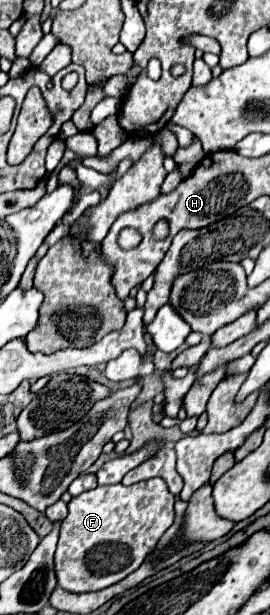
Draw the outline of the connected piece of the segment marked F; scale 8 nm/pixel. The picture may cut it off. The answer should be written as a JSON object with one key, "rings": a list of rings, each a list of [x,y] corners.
{"rings":[[[160,477],[132,487],[122,483],[98,485],[74,497],[68,503],[68,517],[62,521],[54,557],[58,585],[70,593],[100,591],[128,577],[144,563],[144,557],[172,525],[176,517],[174,501]]]}

